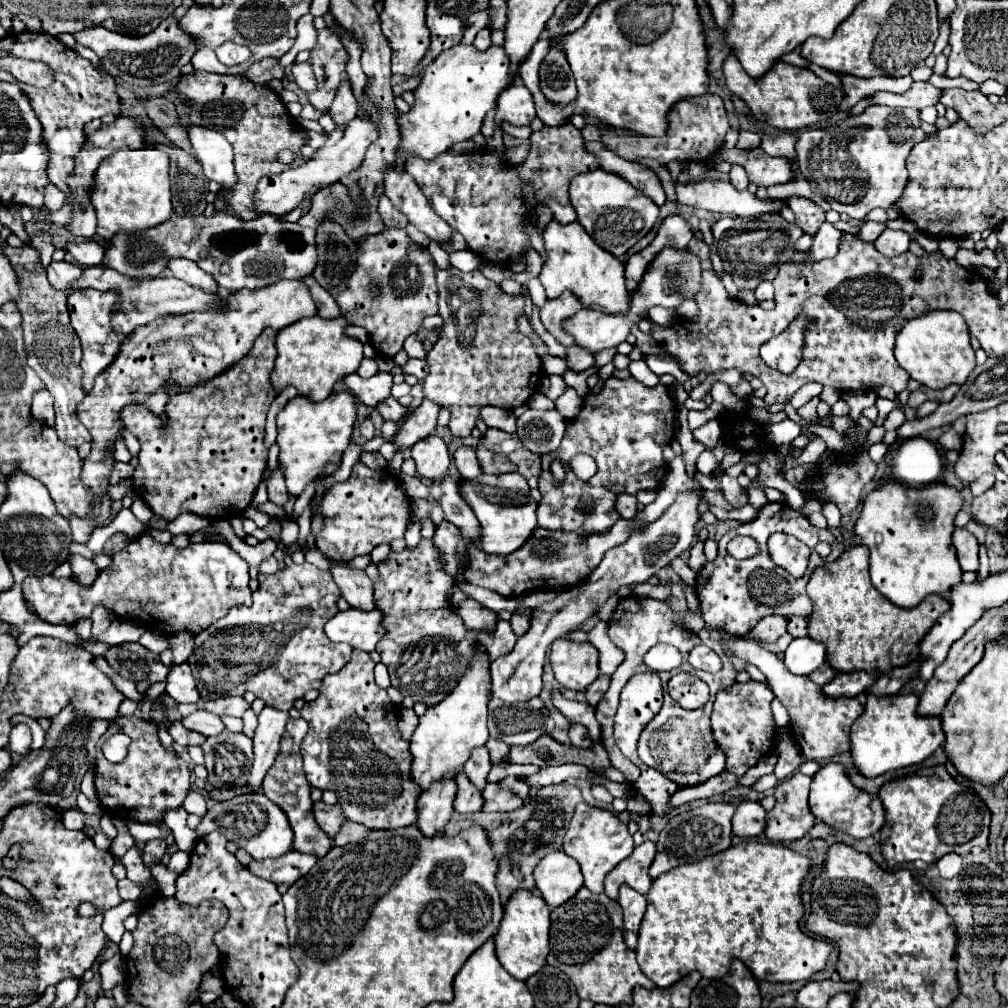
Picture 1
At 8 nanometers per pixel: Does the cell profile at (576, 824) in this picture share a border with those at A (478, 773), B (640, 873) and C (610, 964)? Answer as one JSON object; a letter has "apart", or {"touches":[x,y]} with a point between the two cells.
{"A":"apart","B":{"touches":[613,868]},"C":{"touches":[592,890]}}

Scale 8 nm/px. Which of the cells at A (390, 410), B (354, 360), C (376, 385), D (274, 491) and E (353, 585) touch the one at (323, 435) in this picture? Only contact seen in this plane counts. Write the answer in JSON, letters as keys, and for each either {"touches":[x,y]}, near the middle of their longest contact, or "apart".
{"A":"apart","B":{"touches":[313,399]},"C":{"touches":[353,394]},"D":{"touches":[285,481]},"E":"apart"}

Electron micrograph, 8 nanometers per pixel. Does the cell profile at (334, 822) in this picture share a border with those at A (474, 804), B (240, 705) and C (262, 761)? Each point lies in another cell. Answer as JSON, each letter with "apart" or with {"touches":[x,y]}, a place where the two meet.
{"A":"apart","B":"apart","C":"apart"}

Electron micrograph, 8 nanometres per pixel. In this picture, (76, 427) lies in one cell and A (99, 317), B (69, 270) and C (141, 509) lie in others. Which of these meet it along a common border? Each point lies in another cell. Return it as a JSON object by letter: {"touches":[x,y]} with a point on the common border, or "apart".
{"A":{"touches":[75,334]},"B":{"touches":[51,285]},"C":"apart"}

